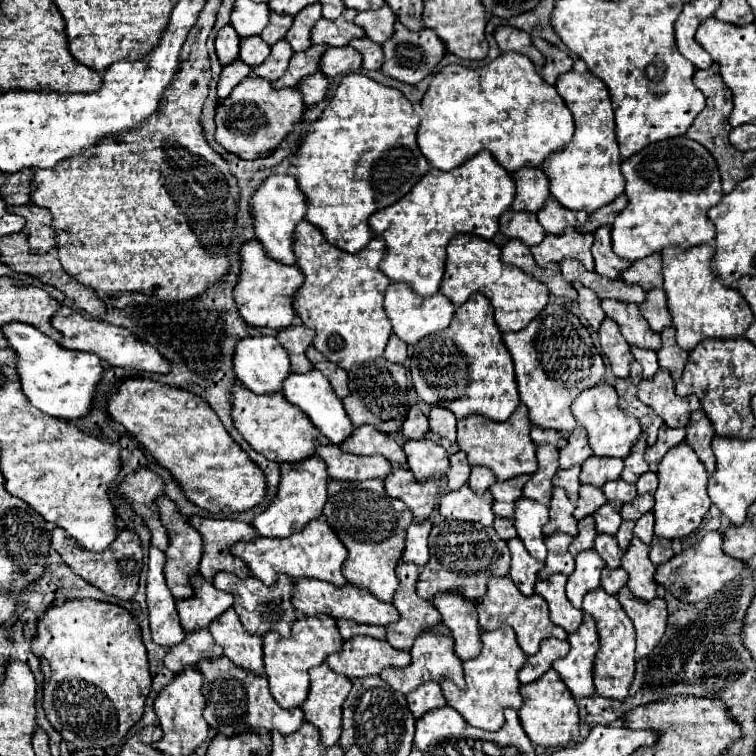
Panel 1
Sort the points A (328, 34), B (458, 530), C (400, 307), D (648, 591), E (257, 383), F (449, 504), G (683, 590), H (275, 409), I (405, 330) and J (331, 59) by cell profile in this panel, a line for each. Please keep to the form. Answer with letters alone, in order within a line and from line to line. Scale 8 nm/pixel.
A
B
C I
D
E
F
G
H
J

